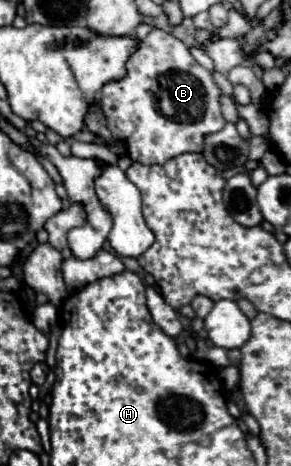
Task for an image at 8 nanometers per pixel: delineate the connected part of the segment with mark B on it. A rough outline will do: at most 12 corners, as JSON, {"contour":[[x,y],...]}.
{"contour":[[152,30],[102,88],[130,160],[202,152],[224,128],[210,70]]}

